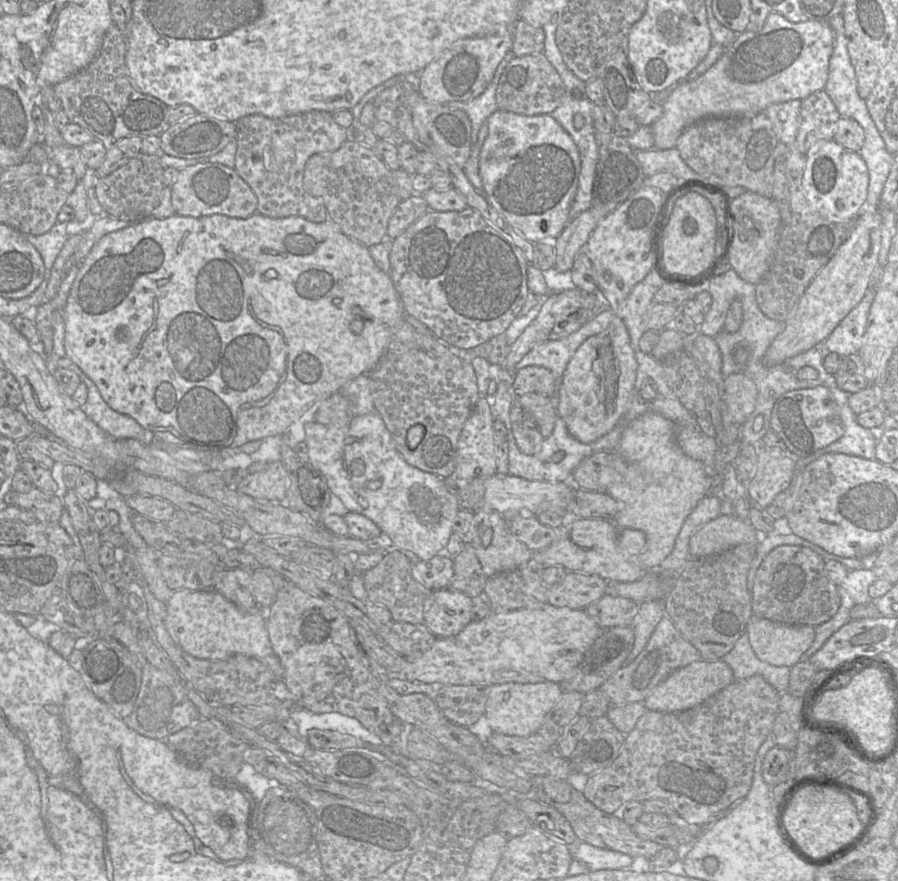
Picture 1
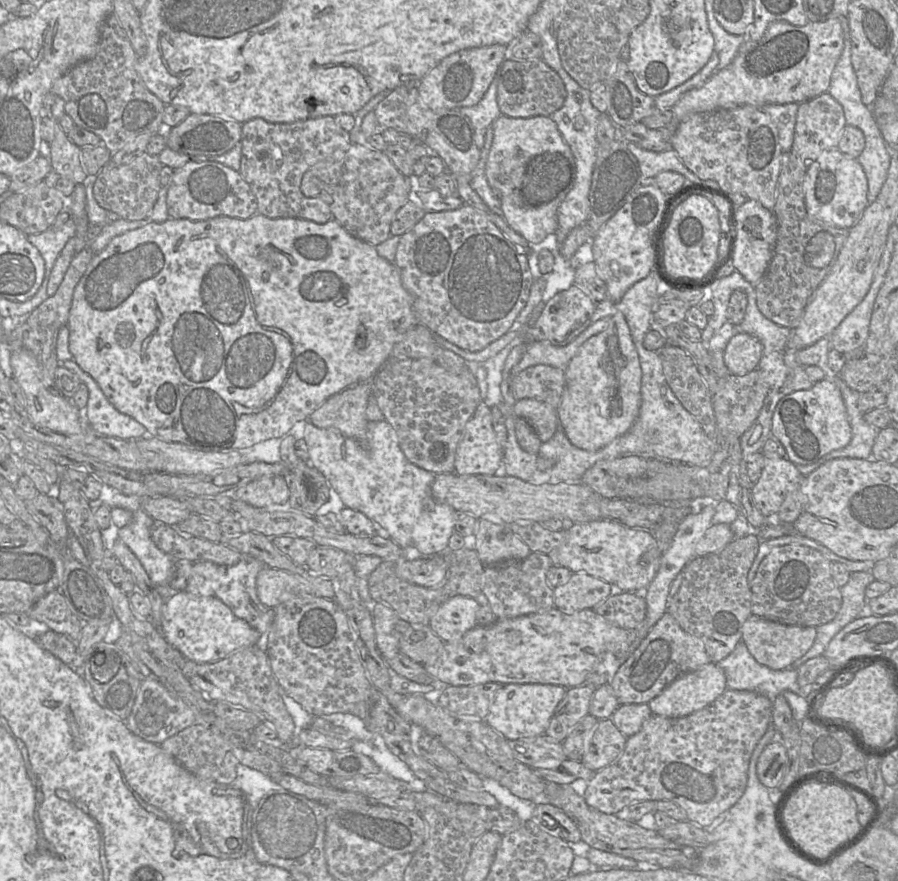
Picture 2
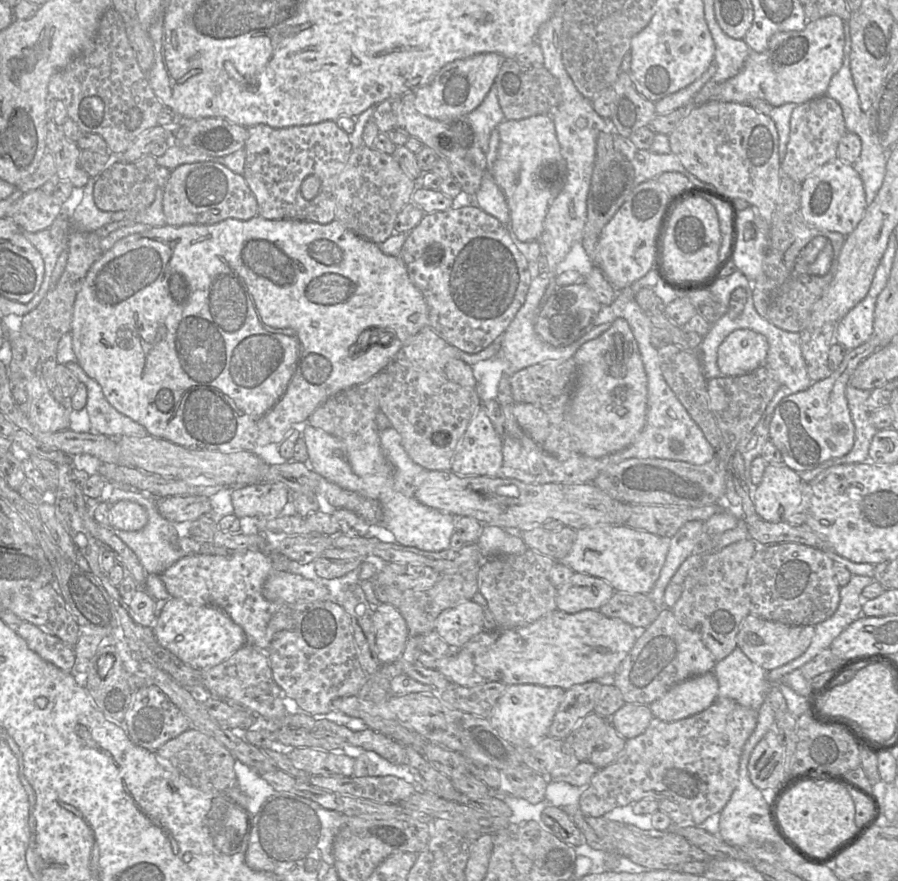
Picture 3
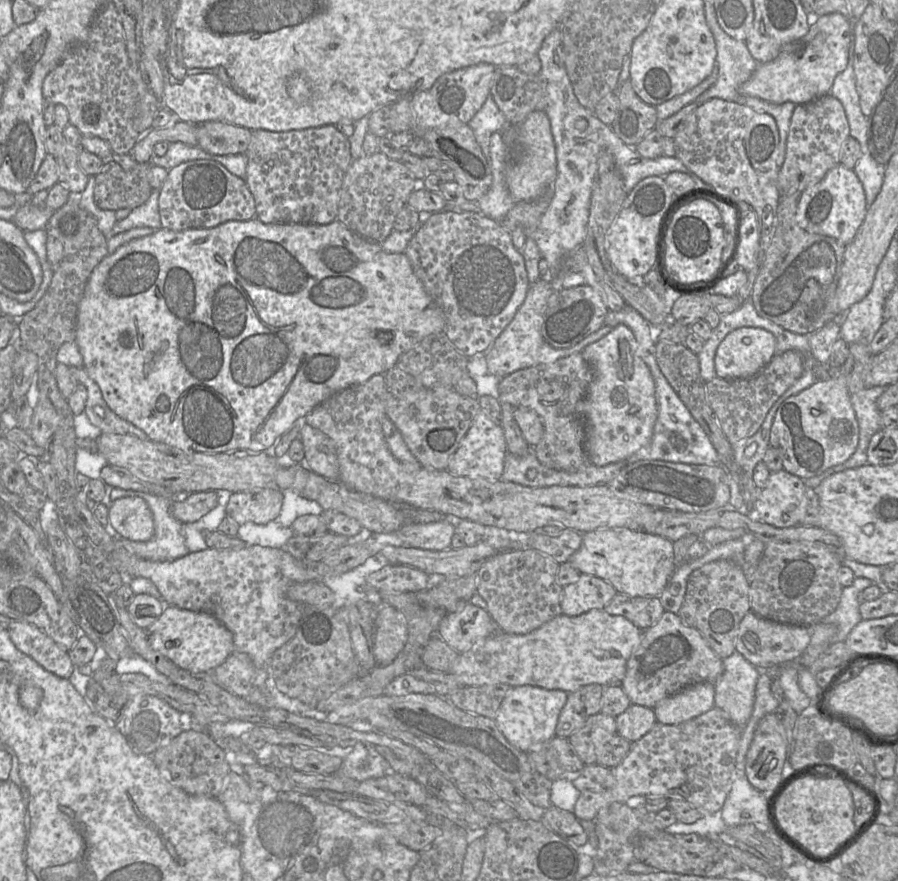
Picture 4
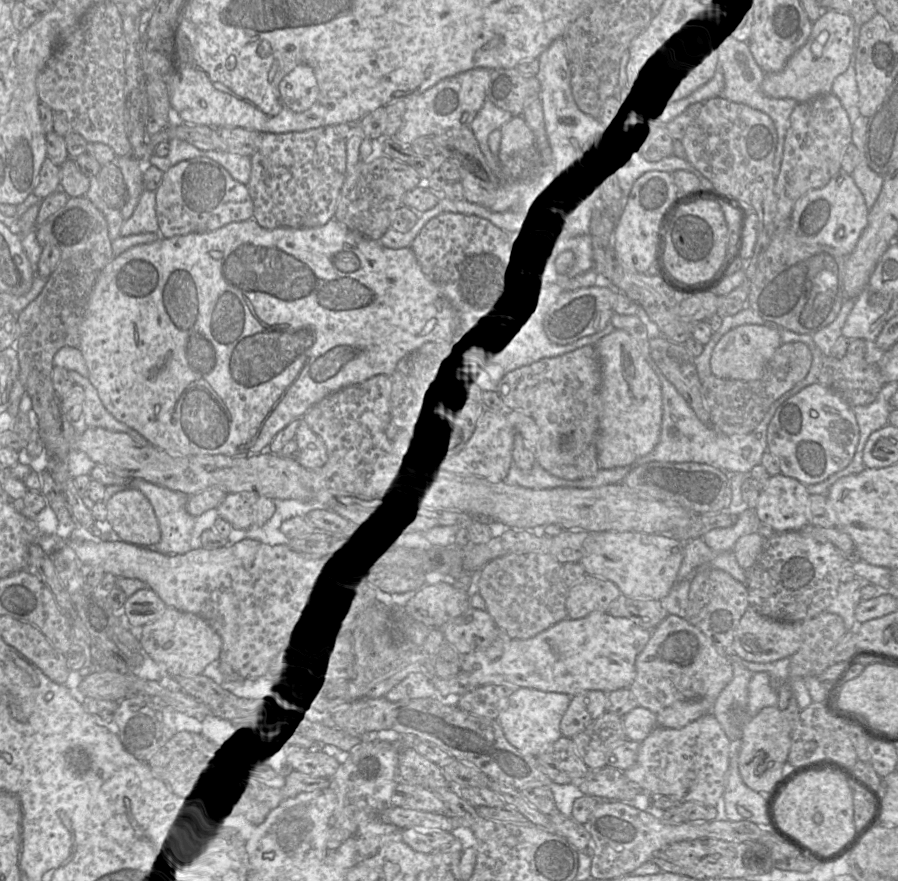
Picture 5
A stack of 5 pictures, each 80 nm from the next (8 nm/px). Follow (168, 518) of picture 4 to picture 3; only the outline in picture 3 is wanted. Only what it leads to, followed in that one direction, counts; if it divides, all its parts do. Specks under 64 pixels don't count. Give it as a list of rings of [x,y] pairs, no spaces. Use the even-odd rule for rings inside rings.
[[[121,486],[114,489],[106,503],[111,506],[120,500],[129,500],[143,506],[148,514],[148,522],[145,527],[139,531],[124,531],[111,526],[112,530],[115,532],[115,535],[136,554],[148,574],[160,576],[167,568],[184,557],[184,553],[175,547],[175,536],[177,534],[175,523],[167,520],[159,513],[157,498],[142,491]]]

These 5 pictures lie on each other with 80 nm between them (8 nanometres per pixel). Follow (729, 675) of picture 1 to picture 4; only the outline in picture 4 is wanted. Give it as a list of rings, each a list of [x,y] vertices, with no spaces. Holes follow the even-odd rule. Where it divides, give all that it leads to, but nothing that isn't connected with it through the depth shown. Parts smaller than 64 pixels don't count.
[[[702,682],[664,698],[653,708],[656,721],[676,725],[698,717],[714,707],[715,685]]]

